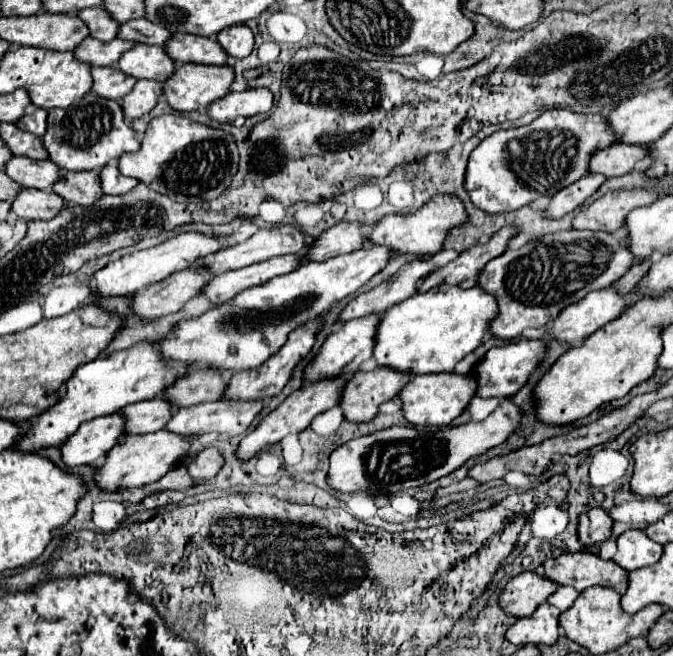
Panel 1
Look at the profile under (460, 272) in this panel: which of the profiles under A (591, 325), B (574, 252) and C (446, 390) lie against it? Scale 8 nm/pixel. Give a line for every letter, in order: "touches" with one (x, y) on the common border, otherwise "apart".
A: apart
B: touches (486, 264)
C: apart

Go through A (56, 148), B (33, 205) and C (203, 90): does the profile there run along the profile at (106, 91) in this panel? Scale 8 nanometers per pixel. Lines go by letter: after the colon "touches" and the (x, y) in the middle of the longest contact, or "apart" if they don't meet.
A: touches (104, 97)
B: apart
C: apart

